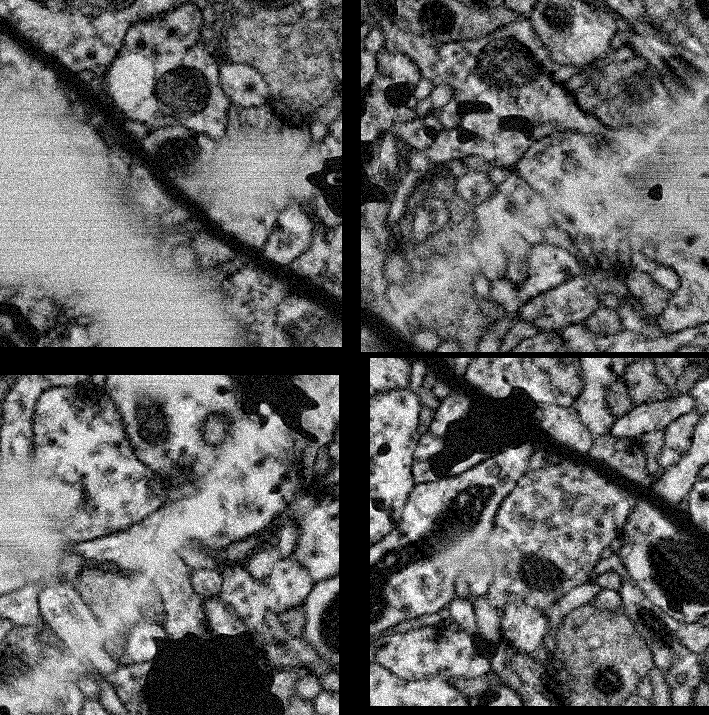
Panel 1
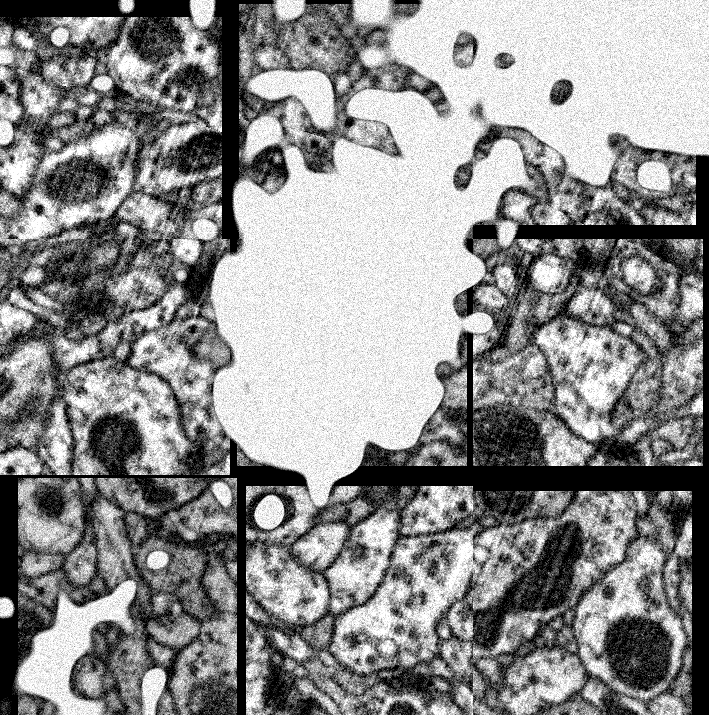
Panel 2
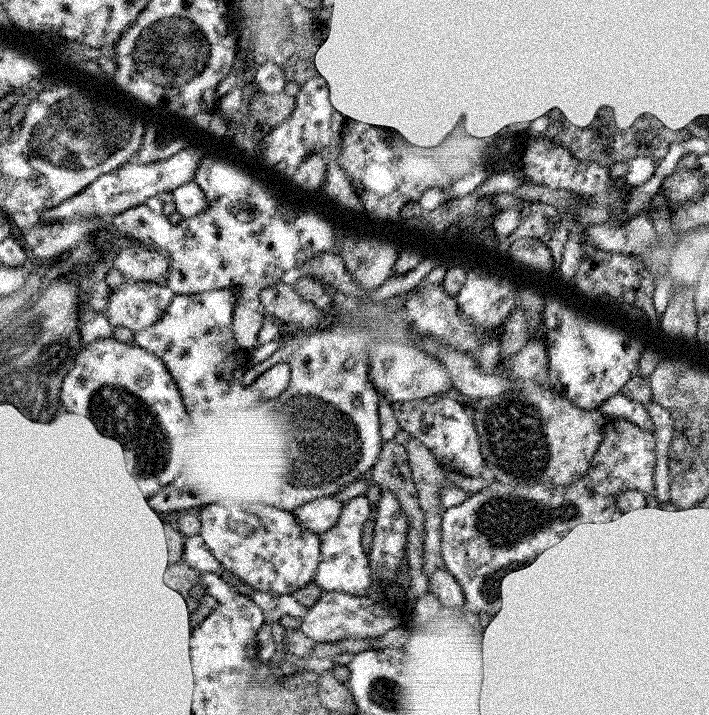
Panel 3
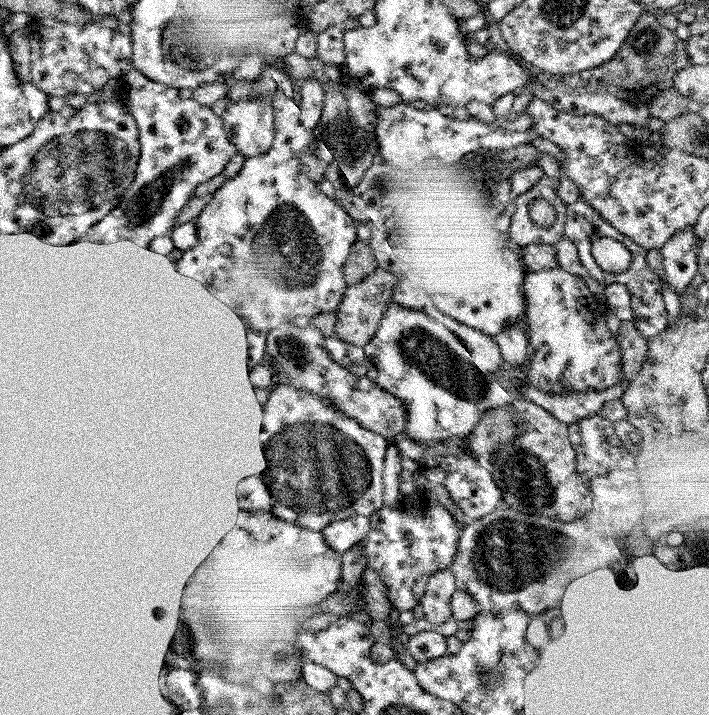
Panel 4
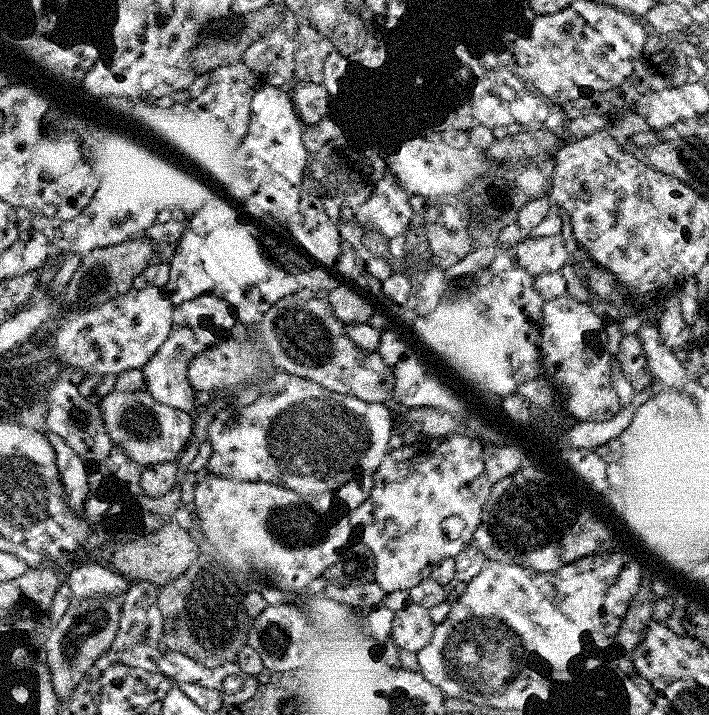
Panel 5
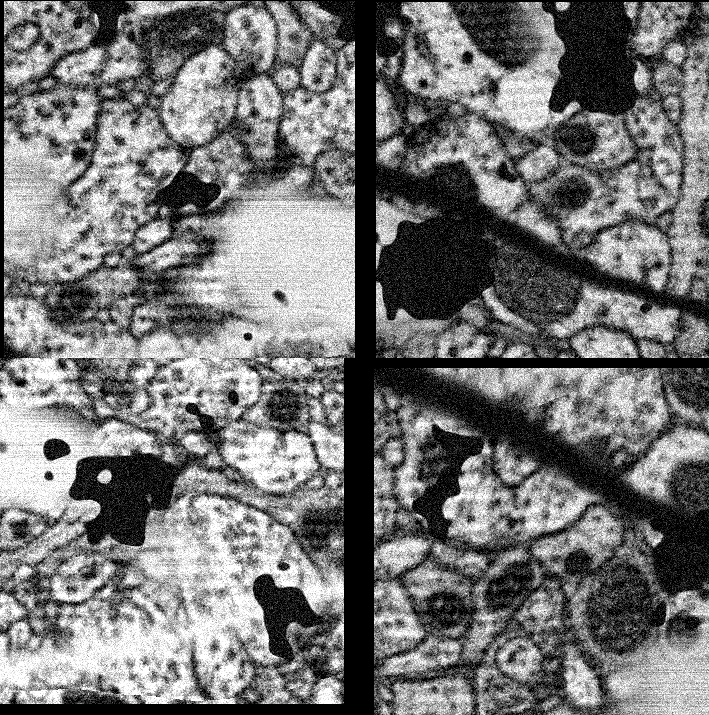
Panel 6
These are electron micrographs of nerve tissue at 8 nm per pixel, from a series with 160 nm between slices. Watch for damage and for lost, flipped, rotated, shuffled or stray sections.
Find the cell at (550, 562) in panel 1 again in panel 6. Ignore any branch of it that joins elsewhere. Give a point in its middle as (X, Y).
(588, 202)

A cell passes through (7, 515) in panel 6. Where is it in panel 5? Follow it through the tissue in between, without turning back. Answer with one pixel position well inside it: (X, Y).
(388, 209)

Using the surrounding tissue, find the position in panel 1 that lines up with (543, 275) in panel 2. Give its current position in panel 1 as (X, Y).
(543, 267)

